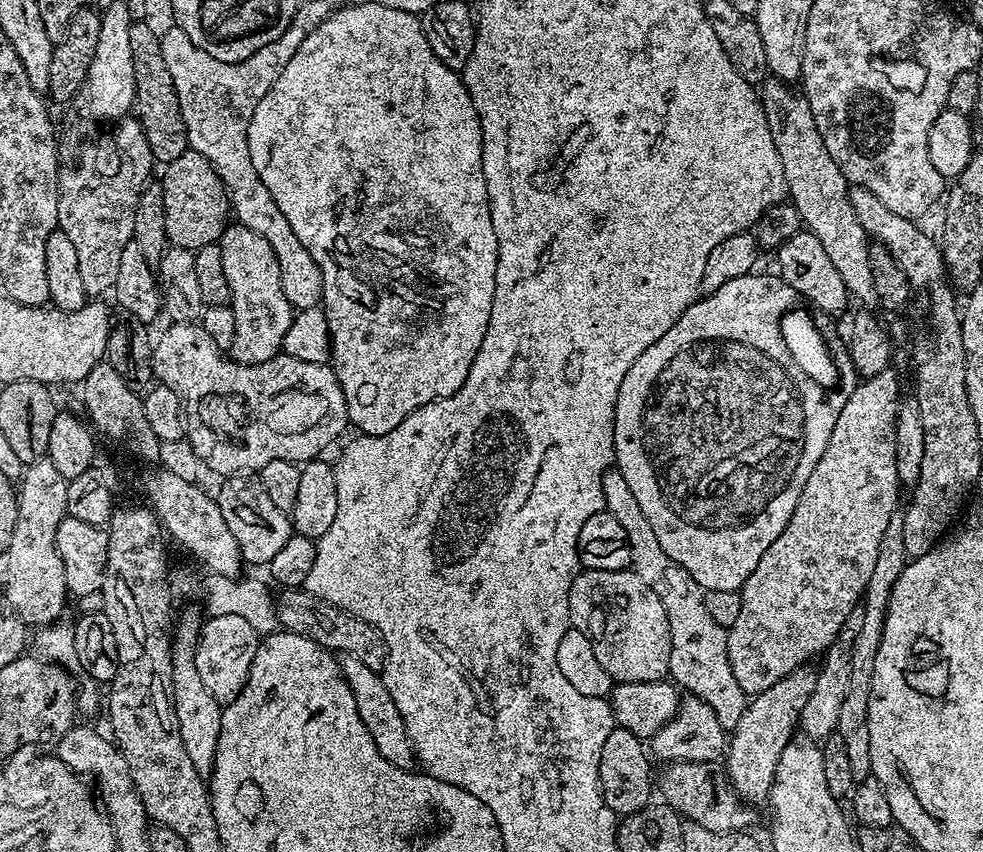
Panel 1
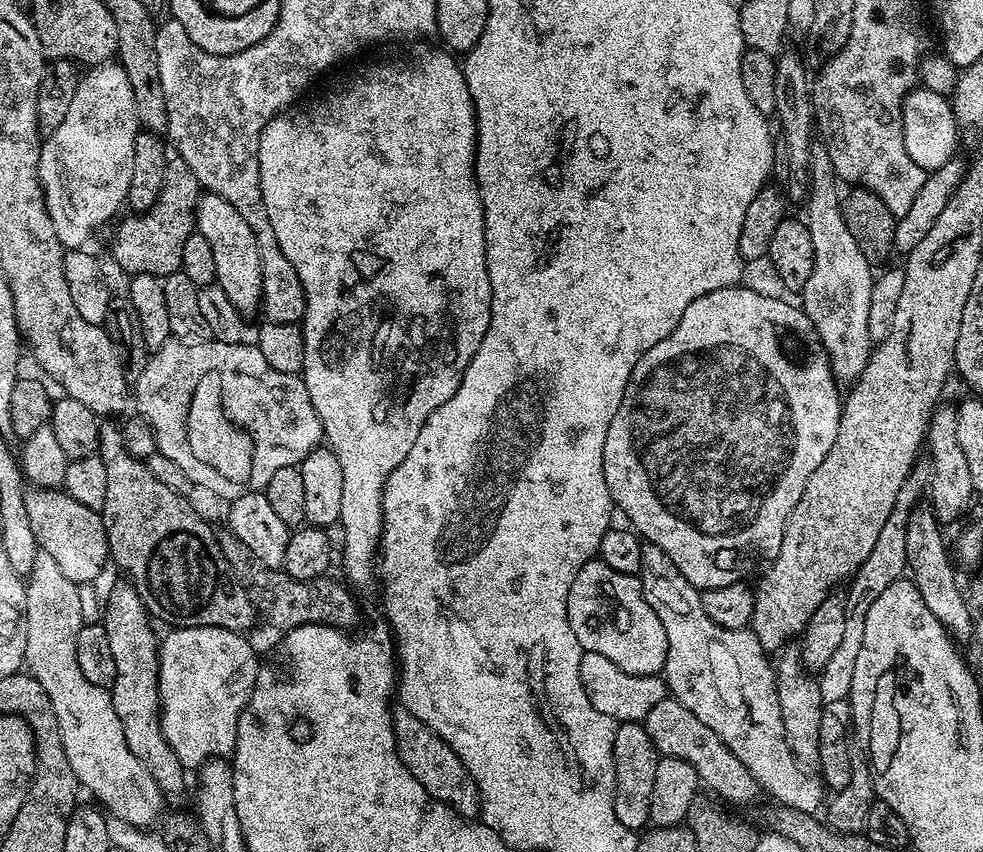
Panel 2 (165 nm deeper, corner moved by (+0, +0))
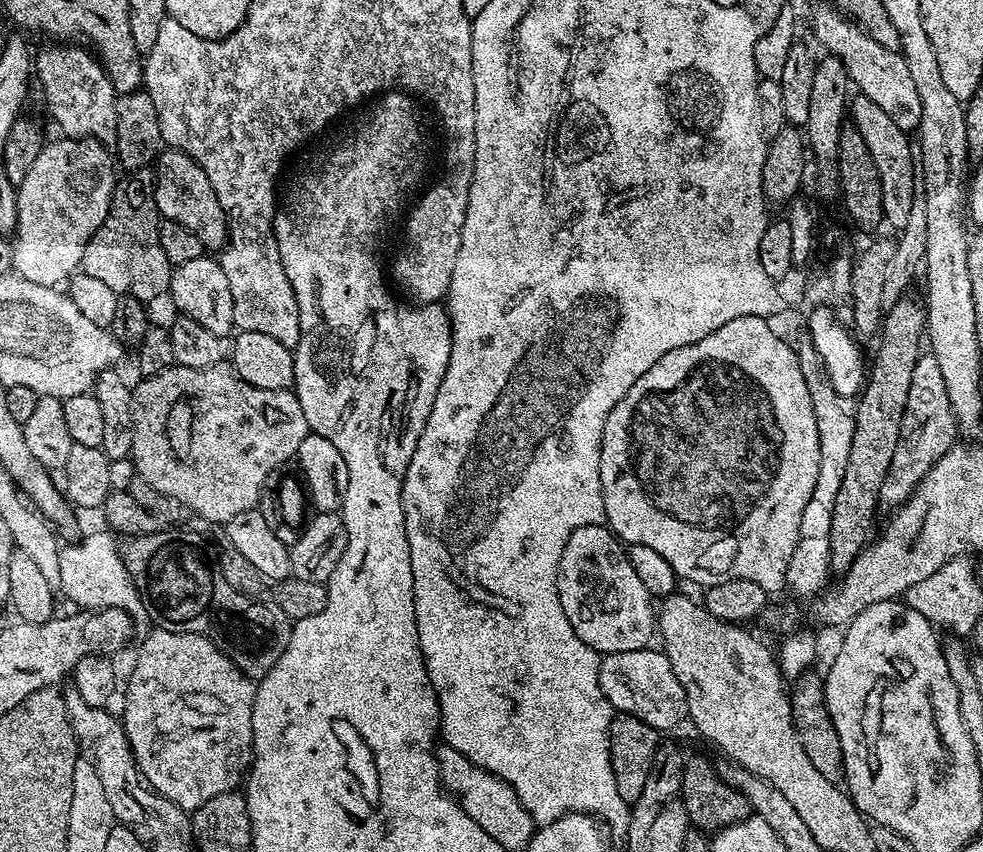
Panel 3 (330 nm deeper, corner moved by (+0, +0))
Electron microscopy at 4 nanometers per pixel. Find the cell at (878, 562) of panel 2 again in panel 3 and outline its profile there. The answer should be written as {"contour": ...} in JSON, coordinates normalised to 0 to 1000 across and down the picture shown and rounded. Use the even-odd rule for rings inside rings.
{"contour":[[[947,415],[937,417],[926,444],[926,462],[922,462],[922,481],[914,523],[905,541],[905,552],[901,552],[901,562],[897,566],[895,596],[917,596],[932,579],[933,570],[940,565],[942,556],[946,556],[948,548],[974,520],[973,512],[973,487],[966,477],[966,462],[962,462],[962,447],[958,444],[958,433],[954,431],[954,420]]]}

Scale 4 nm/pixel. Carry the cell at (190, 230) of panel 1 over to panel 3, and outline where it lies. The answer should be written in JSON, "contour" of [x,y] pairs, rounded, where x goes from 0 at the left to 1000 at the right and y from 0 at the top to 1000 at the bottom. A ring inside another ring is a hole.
{"contour":[[[154,196],[137,198],[127,207],[127,211],[119,210],[108,256],[92,279],[80,318],[92,322],[92,326],[104,326],[122,347],[154,354],[170,344],[177,313],[161,284],[165,255],[159,244],[159,208]]]}

